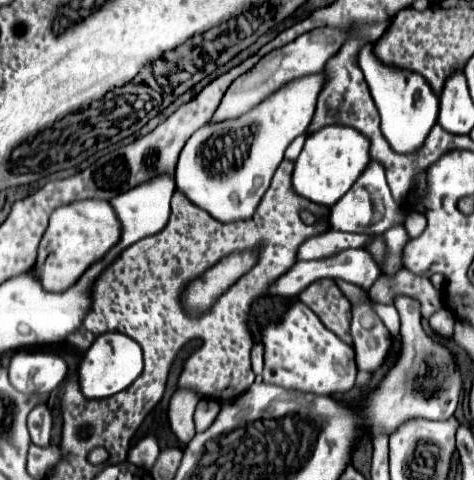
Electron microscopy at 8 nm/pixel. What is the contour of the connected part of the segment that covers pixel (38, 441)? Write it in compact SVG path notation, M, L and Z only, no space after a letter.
M36 404L34 410L28 414L28 430L36 446L48 446L52 430L52 414L46 404Z

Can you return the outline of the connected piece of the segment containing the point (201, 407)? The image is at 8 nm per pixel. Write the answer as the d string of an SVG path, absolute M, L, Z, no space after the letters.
M202 398L196 406L194 412L194 422L196 422L196 432L204 432L218 416L218 402L210 398Z

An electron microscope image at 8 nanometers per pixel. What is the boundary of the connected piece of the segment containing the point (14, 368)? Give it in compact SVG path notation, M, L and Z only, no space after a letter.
M16 352L8 376L10 384L22 394L50 394L66 376L68 366L56 354Z

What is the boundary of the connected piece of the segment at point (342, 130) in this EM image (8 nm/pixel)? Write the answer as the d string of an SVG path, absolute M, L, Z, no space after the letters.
M330 124L308 134L300 156L294 162L292 184L300 196L324 206L334 206L350 190L358 176L362 176L370 162L370 140L362 136L362 132L344 124Z

